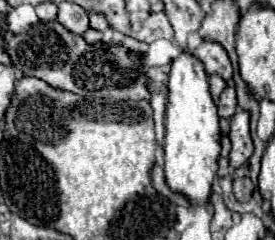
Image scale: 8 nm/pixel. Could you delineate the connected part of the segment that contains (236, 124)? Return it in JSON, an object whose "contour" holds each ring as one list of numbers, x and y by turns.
{"contour":[[238,109,234,113,234,117,230,119,230,141,232,141,232,151,230,151,230,167,238,169,242,167,252,151,252,139,250,139,250,115,248,111]]}

